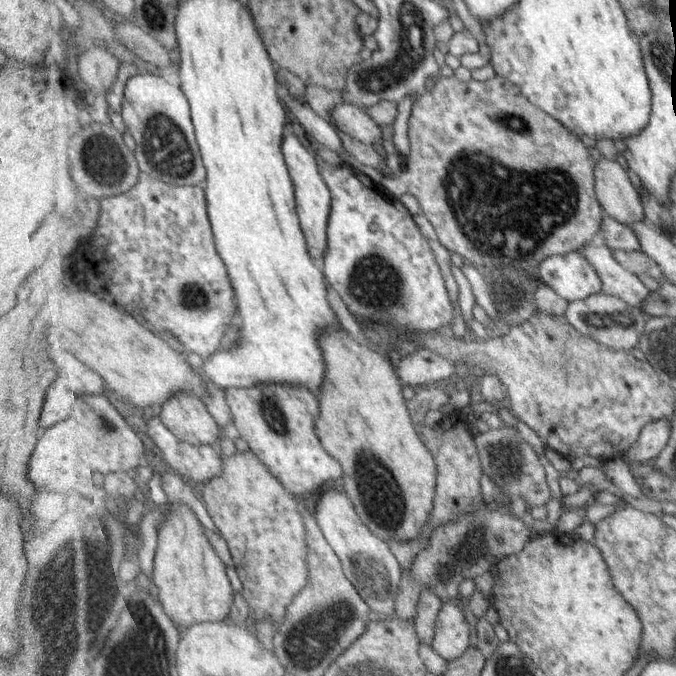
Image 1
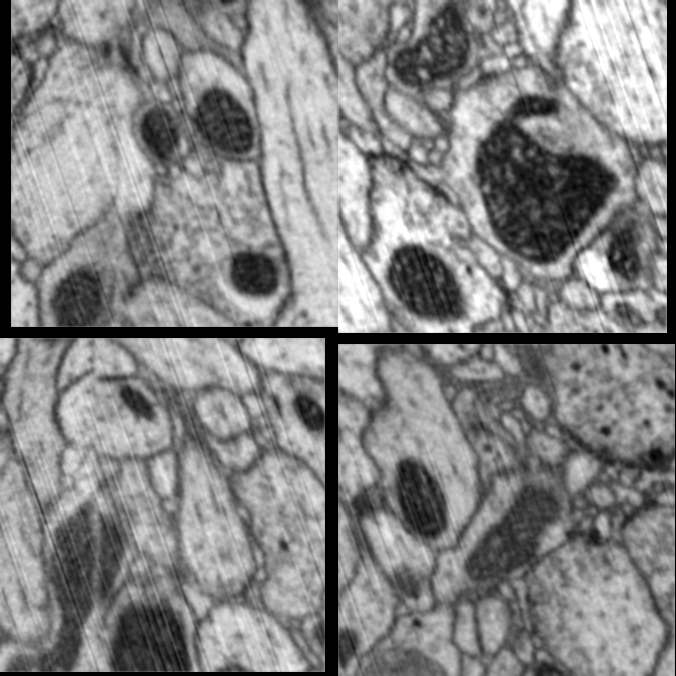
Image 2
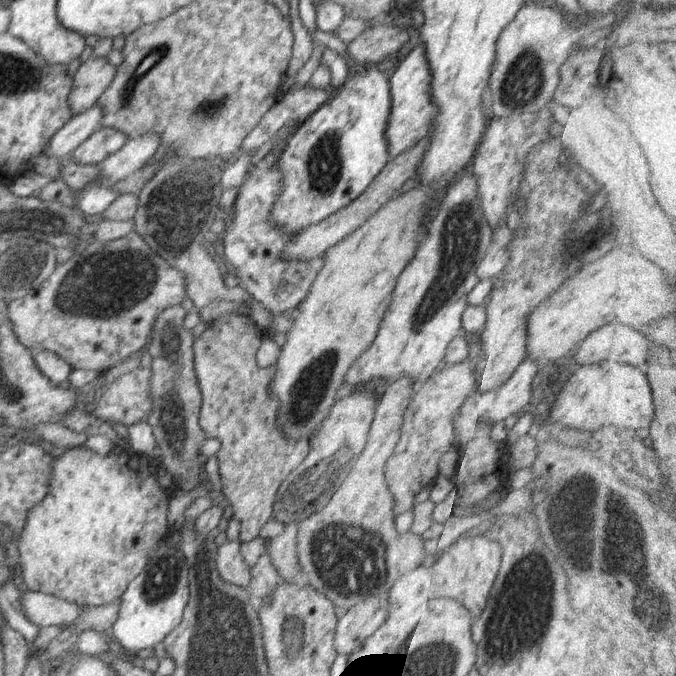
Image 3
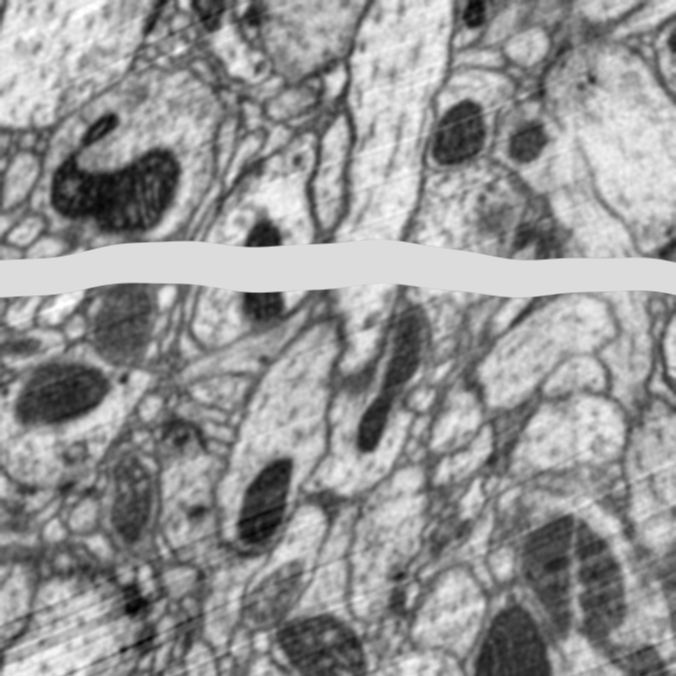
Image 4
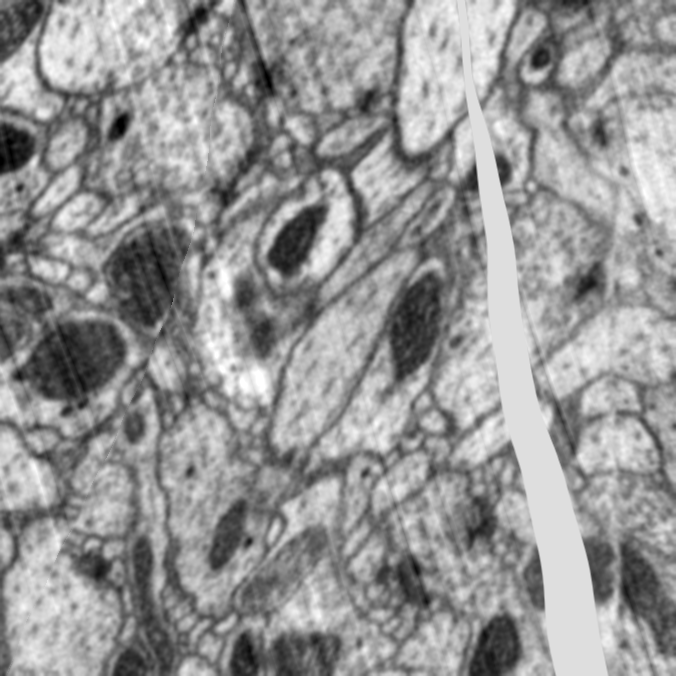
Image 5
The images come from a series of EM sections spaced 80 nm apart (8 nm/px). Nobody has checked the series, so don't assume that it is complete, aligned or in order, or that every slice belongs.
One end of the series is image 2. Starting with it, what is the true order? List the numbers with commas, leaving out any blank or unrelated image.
2, 1, 4, 3, 5

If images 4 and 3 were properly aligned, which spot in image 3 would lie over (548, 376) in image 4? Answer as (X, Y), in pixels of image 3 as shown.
(586, 340)

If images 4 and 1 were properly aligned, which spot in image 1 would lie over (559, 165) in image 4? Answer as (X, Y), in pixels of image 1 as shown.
(71, 186)

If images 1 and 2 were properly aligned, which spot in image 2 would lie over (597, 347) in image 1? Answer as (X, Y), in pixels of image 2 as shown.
(641, 350)

